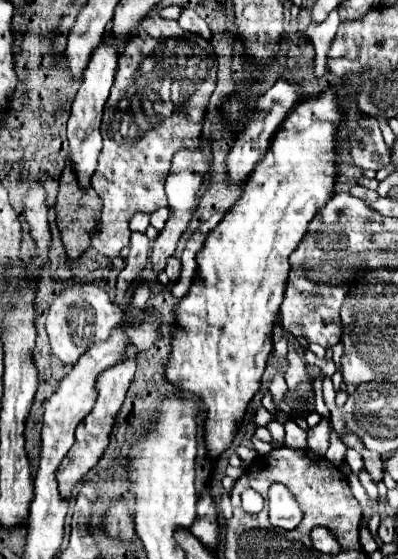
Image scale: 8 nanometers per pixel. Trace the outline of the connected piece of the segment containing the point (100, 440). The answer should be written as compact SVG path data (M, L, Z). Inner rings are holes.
M129 349L129 359L125 363L119 363L107 371L103 371L97 379L97 391L99 391L99 397L97 397L97 403L93 407L93 411L83 419L83 423L77 427L77 433L75 433L75 445L71 447L71 451L67 453L67 457L61 461L59 465L59 471L57 471L57 483L59 483L59 493L63 499L71 499L71 491L75 489L75 485L79 481L83 481L83 477L97 465L97 461L101 459L101 455L105 453L107 445L109 445L109 435L113 431L113 425L115 425L115 417L117 413L121 411L123 407L123 401L125 401L125 393L133 381L133 375L135 375L135 351Z

